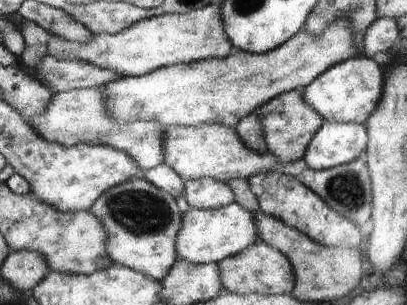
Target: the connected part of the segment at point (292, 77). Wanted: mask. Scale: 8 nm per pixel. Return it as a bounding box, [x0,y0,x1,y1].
[99,18,359,129]

